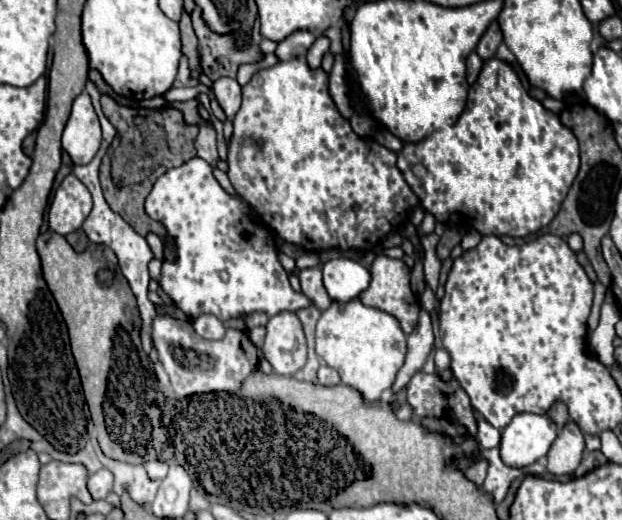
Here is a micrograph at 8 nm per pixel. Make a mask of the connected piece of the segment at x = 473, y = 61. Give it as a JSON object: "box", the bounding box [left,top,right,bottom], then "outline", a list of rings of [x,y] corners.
{"box":[466,51,482,85],"outline":[[[476,51],[470,53],[466,65],[468,65],[468,73],[466,73],[466,77],[468,77],[468,83],[472,85],[472,83],[476,81],[476,77],[478,77],[478,73],[480,73],[480,67],[482,67],[482,59],[478,57]]]}

